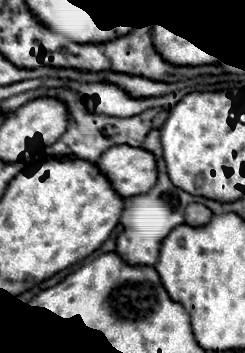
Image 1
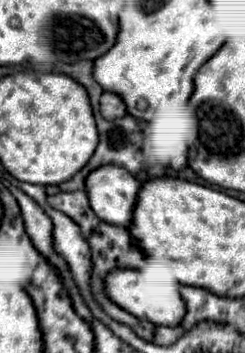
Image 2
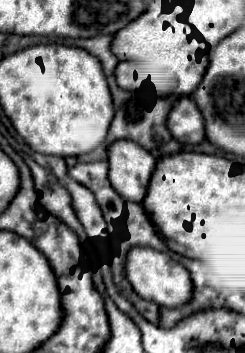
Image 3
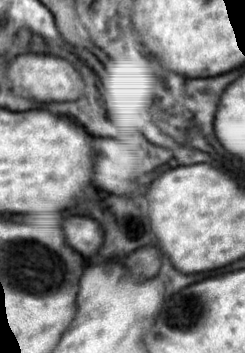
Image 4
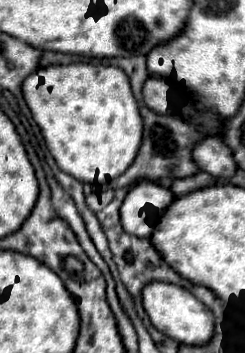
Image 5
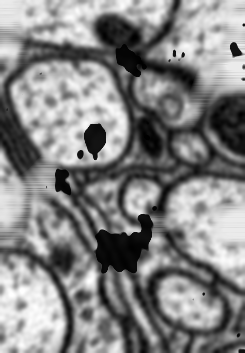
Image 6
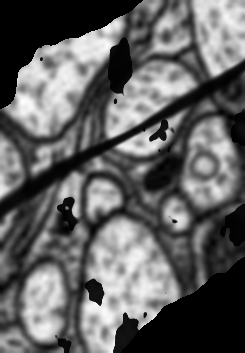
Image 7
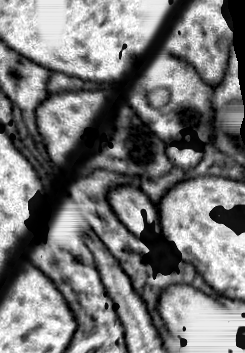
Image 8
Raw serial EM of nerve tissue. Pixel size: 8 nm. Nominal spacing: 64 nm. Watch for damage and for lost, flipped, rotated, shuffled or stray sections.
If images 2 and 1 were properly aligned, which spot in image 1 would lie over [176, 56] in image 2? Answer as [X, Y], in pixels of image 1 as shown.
[206, 301]

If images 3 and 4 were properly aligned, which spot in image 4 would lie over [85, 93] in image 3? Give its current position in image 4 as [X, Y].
[180, 229]

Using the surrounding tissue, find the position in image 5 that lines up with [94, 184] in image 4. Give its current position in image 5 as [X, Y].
[169, 192]

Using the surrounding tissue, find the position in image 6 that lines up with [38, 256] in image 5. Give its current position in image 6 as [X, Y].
[26, 250]

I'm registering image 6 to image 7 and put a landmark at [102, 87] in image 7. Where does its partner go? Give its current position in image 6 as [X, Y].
[25, 149]

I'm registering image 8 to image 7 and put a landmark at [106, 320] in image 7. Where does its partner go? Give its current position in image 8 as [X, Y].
[230, 264]

